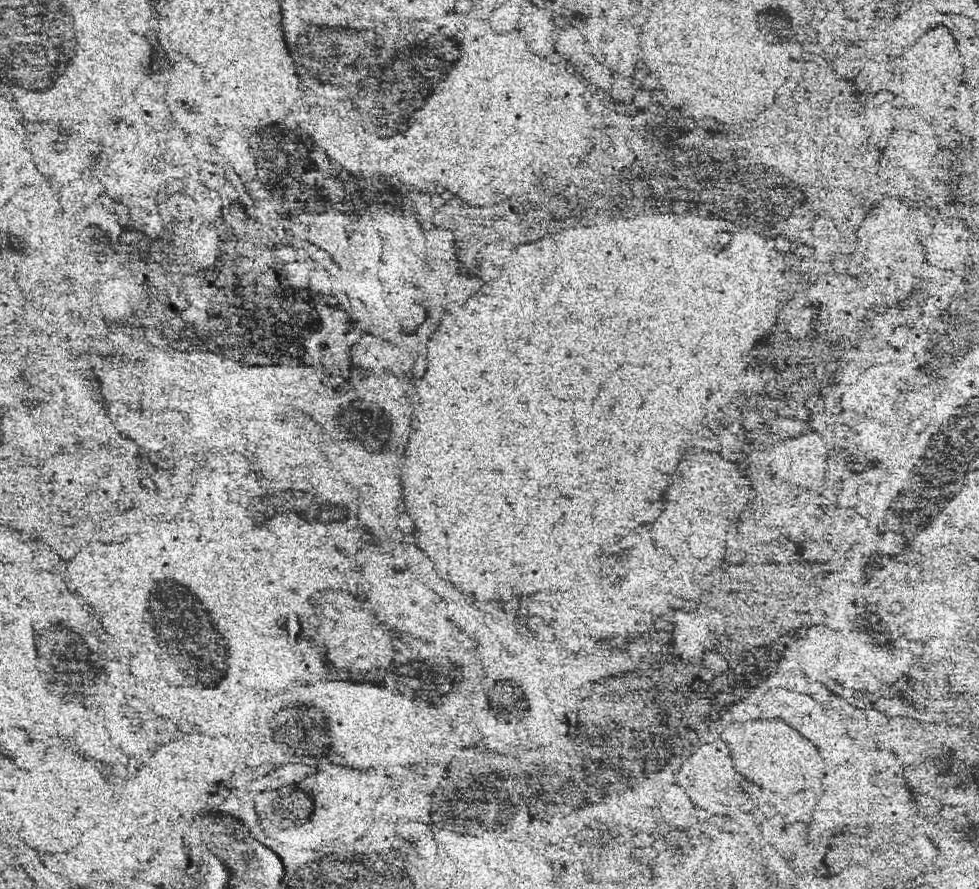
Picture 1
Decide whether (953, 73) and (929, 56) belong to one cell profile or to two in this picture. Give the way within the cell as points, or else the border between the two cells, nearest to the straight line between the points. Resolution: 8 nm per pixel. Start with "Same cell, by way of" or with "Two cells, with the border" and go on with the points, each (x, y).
Same cell, by way of (946, 60)

